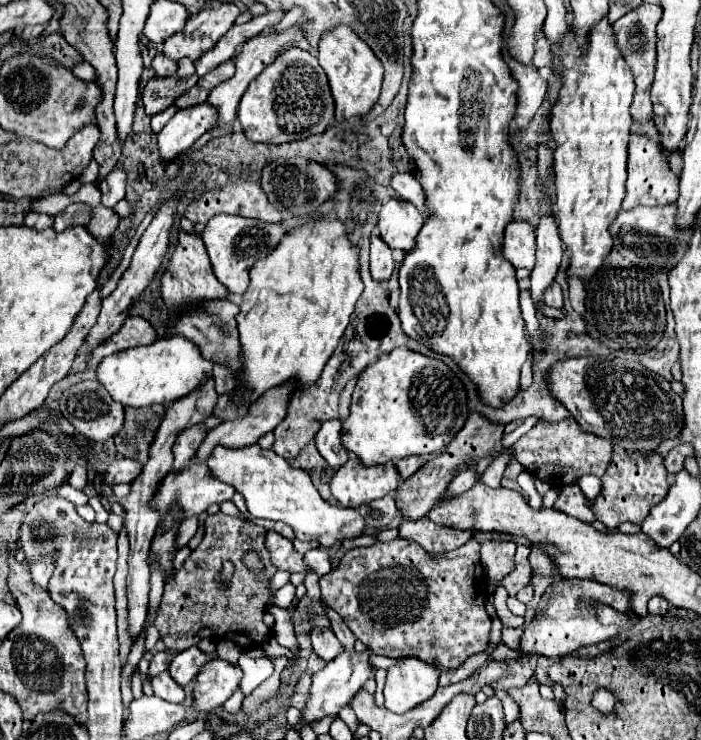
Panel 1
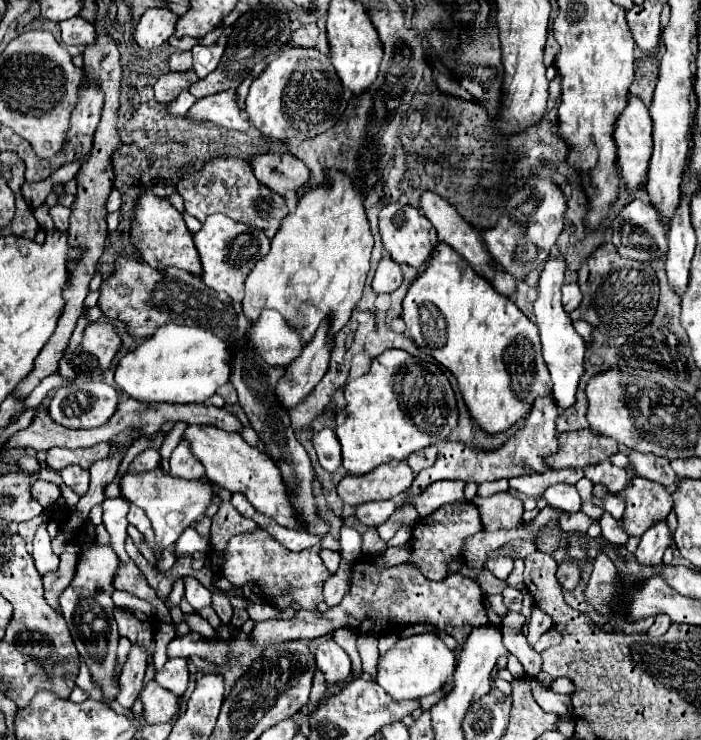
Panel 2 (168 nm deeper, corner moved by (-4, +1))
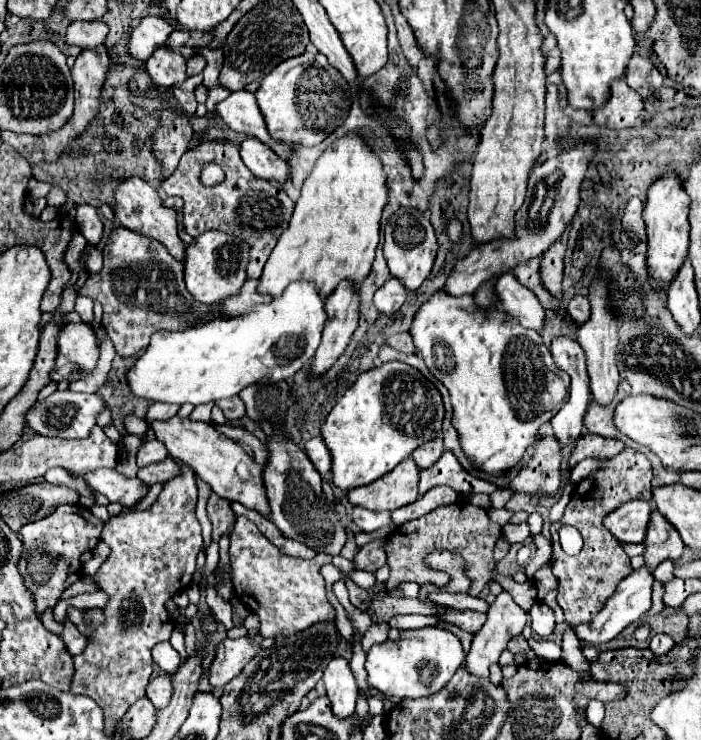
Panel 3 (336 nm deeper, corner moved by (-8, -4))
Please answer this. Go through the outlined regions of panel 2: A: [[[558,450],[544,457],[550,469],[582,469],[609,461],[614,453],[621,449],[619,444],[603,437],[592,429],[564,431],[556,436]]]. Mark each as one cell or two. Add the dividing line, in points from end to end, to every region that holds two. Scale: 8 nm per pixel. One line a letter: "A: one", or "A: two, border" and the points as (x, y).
A: one

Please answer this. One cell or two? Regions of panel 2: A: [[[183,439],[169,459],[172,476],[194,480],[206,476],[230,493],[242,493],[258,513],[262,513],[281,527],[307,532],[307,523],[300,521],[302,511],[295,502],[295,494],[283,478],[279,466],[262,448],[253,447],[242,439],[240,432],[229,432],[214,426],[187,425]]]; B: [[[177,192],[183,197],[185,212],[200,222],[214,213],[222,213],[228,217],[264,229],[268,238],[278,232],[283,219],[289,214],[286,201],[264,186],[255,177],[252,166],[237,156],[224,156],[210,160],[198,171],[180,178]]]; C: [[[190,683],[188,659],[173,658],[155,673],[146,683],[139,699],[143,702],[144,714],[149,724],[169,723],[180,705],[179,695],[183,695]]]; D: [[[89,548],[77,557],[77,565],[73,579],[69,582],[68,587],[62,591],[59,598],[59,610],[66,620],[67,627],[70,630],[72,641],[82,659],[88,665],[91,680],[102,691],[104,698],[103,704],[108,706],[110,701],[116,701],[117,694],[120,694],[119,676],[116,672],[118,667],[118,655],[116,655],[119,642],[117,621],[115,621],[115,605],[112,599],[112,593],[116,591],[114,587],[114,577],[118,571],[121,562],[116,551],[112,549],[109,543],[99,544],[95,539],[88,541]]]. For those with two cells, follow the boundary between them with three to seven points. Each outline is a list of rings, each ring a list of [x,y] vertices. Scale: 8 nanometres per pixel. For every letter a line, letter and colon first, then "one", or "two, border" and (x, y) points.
A: two, border (183, 438), (188, 441), (191, 452), (203, 465), (205, 475)
B: one
C: two, border (152, 678), (165, 688), (178, 695)
D: one

